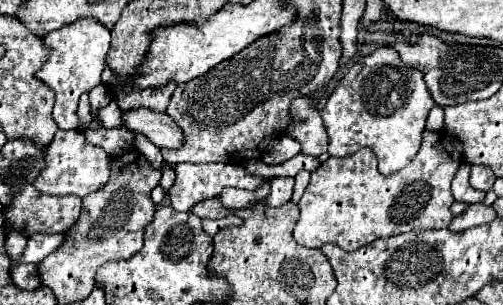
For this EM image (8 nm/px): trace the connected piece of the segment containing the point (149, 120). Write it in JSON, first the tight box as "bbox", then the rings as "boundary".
{"bbox":[123,109,183,149],"boundary":[[[149,109],[125,111],[123,121],[125,121],[127,129],[143,133],[157,147],[167,147],[167,149],[181,147],[181,141],[183,141],[181,127],[167,113],[155,113]]]}

